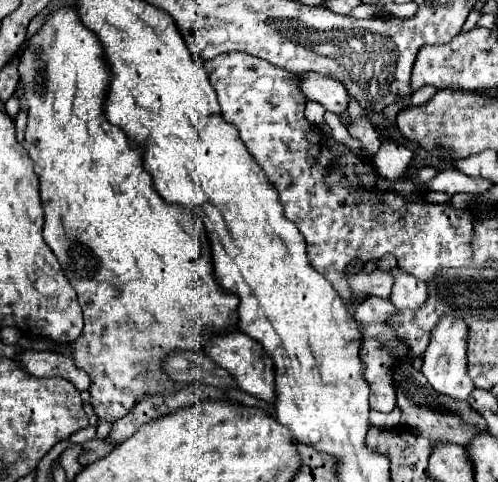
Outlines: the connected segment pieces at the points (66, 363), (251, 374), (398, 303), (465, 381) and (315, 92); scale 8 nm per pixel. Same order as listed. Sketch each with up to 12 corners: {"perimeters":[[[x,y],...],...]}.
{"perimeters":[[[22,351],[16,361],[34,377],[62,377],[78,391],[88,375],[68,355]],[[248,335],[208,343],[246,393],[274,403],[274,363]],[[394,275],[390,301],[396,309],[418,309],[426,303],[426,283]],[[442,317],[422,355],[430,385],[468,399],[468,325]],[[304,73],[306,99],[339,115],[351,97],[338,81]]]}

